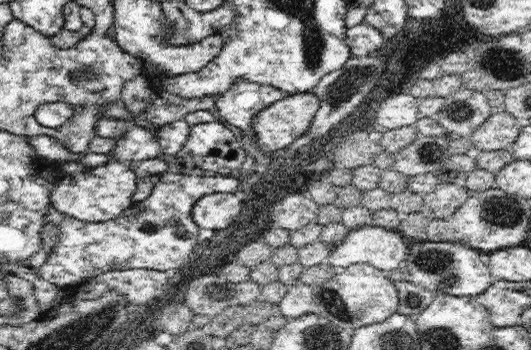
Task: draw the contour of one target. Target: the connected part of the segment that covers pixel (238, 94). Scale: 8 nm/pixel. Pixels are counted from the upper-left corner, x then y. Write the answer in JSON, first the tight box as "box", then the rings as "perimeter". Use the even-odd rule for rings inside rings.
{"box":[216,78,286,137],"perimeter":[[[239,78],[229,90],[216,98],[216,106],[226,124],[237,126],[253,137],[251,122],[254,116],[286,94],[274,86],[247,82]]]}

